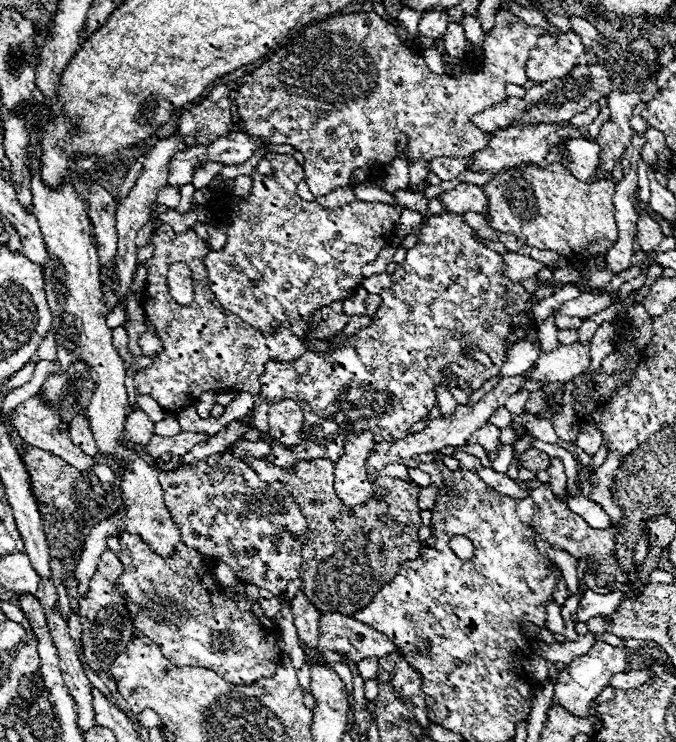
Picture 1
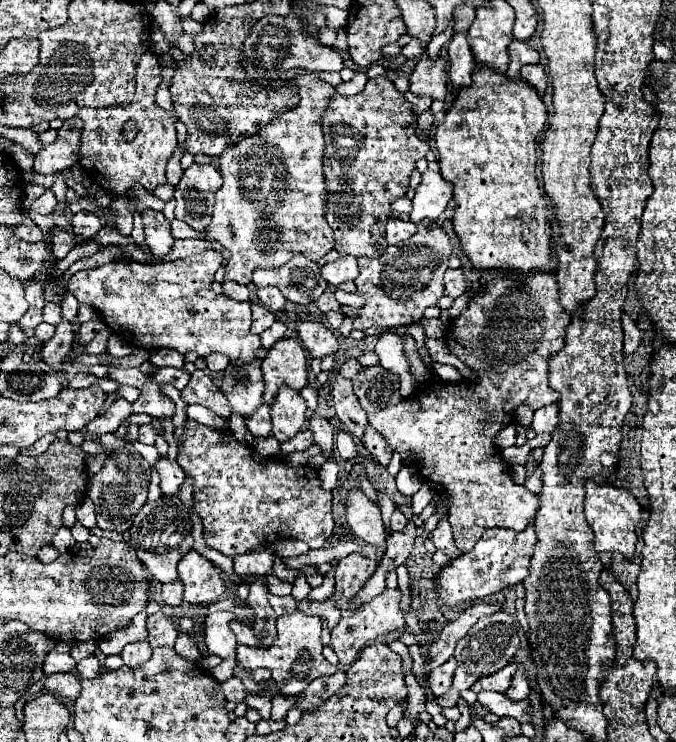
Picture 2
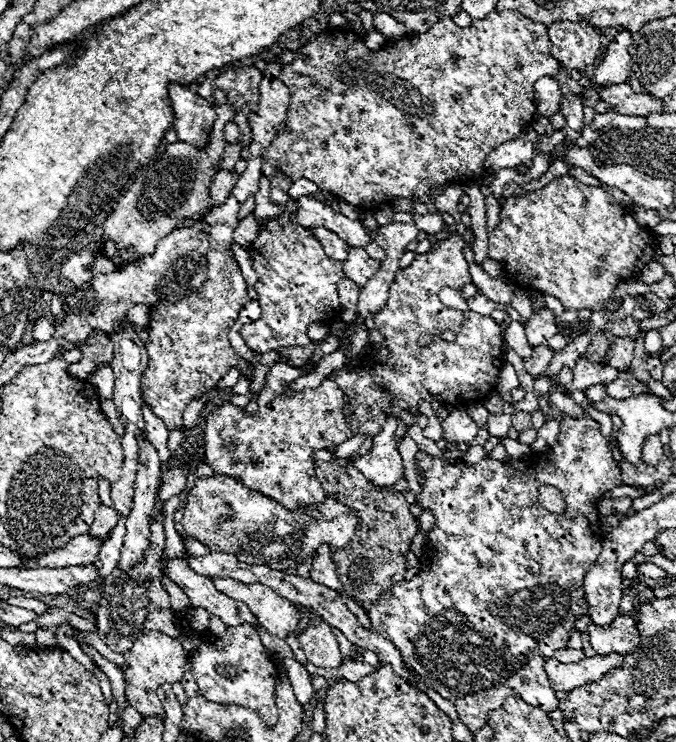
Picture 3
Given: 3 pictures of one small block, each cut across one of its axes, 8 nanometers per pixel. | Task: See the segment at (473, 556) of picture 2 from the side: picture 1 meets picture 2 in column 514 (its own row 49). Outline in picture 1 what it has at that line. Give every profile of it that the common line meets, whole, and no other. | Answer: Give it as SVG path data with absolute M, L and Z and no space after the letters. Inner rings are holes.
M568 32L558 38L550 38L550 34L544 34L530 50L530 58L526 62L526 76L528 80L538 84L552 78L562 78L578 64L578 58L582 54L584 46L576 32Z

